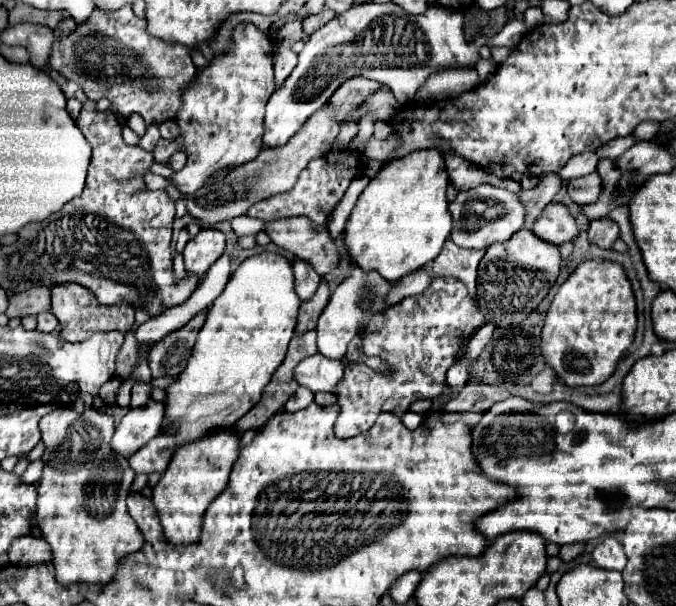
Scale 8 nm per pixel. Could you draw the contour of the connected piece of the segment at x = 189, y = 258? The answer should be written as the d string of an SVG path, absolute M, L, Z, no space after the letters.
M202 228L184 248L186 270L204 276L208 268L222 256L226 248L226 234L216 228Z

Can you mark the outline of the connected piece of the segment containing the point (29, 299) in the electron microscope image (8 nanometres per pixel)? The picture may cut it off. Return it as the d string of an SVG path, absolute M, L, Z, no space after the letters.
M34 286L26 292L14 294L10 298L6 316L8 318L24 318L28 314L40 314L44 310L50 310L50 288L48 286Z

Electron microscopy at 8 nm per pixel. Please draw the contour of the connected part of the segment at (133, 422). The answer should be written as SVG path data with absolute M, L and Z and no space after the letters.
M150 402L146 406L128 410L128 414L122 418L114 432L112 448L122 456L134 454L162 430L164 416L166 406L162 402Z

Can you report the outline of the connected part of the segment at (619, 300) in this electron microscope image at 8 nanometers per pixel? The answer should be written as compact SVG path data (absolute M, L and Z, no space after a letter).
M584 260L552 300L542 328L542 352L566 386L602 384L632 346L636 326L636 298L622 264Z

